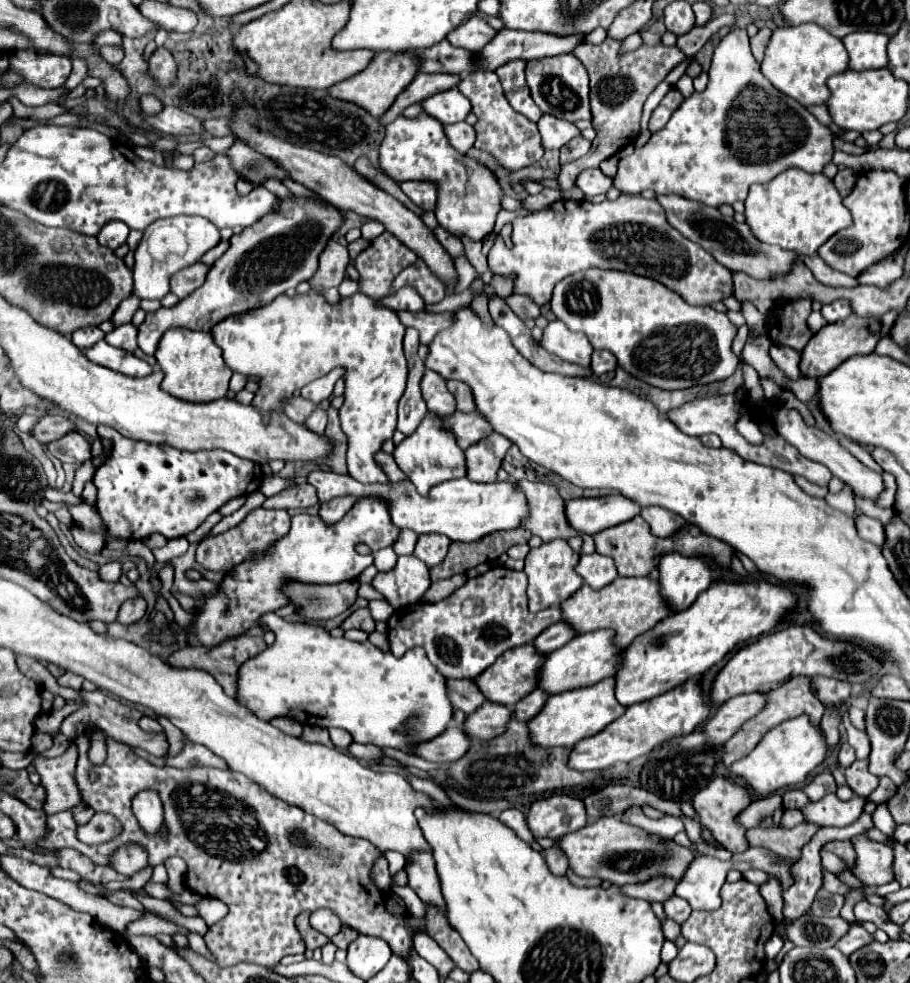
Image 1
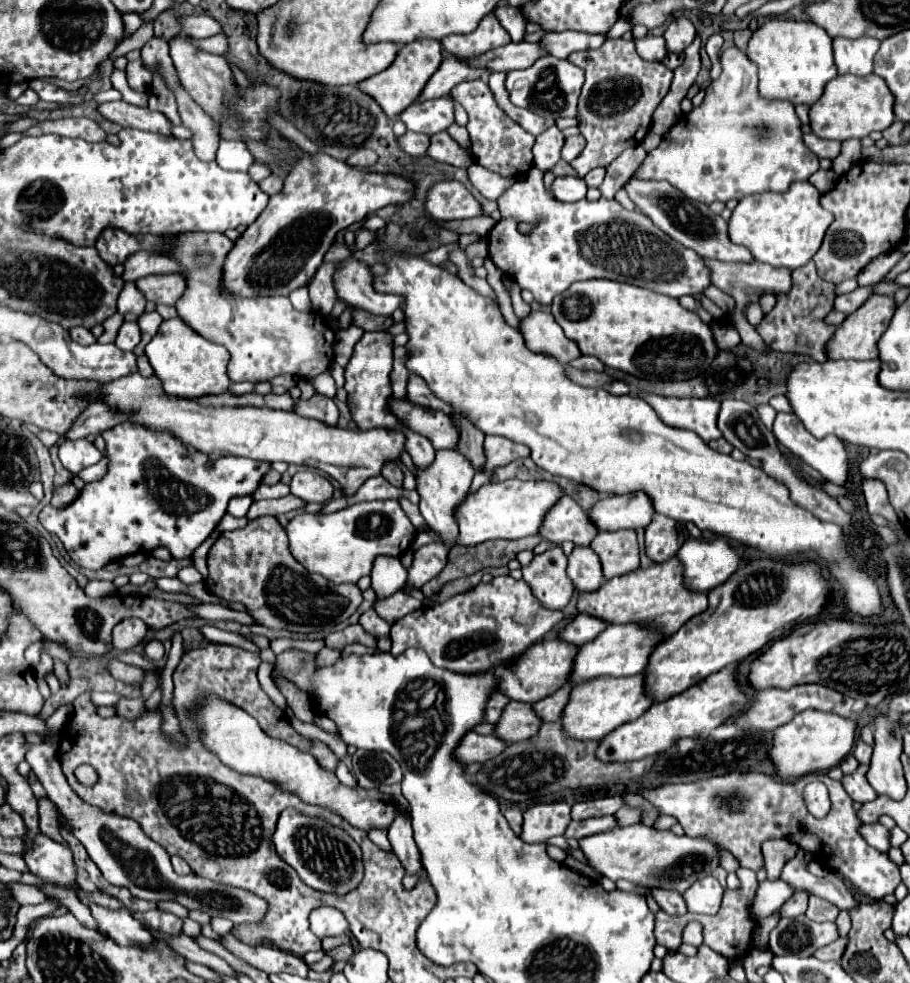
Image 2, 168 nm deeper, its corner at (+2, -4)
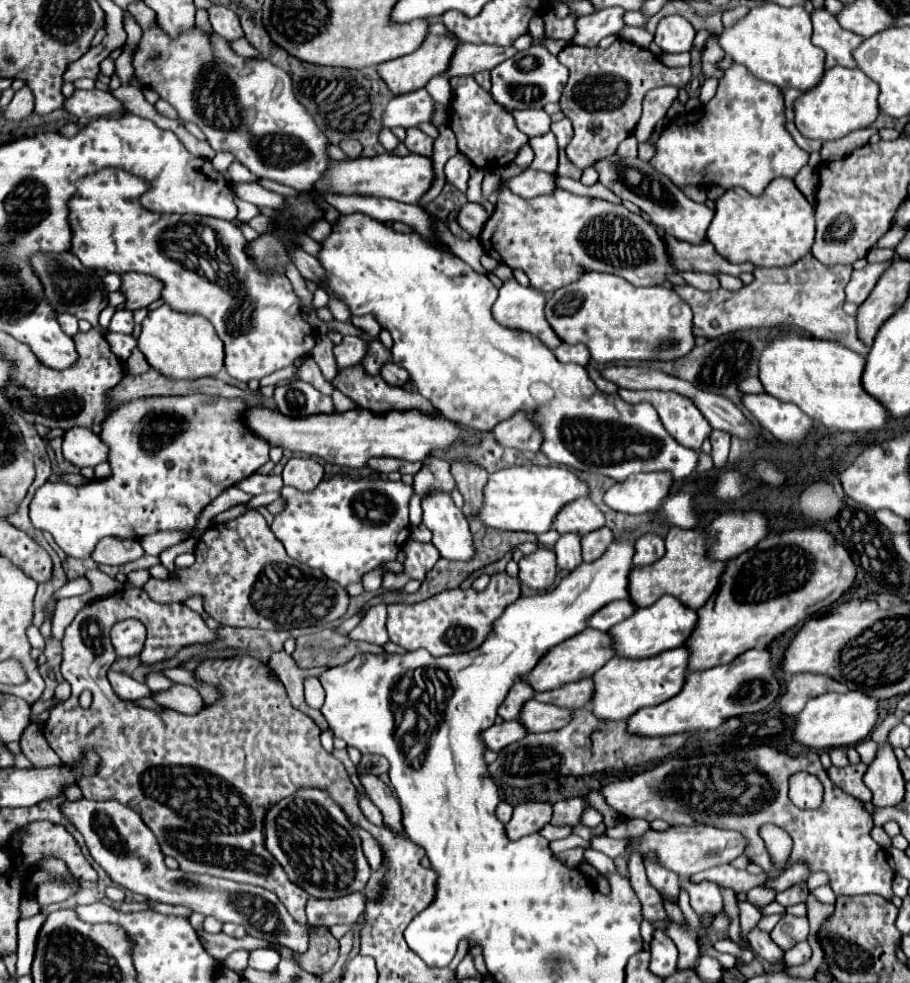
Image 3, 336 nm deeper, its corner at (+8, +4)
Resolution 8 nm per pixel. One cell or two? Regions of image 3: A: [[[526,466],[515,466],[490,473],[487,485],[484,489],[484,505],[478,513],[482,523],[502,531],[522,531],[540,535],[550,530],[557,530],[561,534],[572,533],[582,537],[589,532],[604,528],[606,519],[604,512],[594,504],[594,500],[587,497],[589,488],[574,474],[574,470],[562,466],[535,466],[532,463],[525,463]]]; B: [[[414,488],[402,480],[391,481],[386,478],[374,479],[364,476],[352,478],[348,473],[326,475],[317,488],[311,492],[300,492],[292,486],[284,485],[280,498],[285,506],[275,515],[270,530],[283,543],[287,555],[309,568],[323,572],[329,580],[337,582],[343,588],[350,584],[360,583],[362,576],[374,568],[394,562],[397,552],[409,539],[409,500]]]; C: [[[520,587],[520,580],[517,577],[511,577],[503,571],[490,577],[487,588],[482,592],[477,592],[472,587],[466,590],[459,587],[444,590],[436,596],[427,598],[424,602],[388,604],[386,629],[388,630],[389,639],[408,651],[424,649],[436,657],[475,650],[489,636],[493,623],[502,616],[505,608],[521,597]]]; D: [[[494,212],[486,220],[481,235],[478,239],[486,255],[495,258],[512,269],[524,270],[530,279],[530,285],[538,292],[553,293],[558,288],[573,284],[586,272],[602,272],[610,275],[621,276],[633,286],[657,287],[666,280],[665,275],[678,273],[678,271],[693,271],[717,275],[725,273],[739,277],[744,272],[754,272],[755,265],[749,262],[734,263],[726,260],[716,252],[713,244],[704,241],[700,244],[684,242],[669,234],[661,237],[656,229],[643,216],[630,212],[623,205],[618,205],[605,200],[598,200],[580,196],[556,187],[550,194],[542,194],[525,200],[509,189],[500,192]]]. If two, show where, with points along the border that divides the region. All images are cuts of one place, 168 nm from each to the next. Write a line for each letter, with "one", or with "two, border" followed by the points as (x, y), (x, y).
A: two, border (588, 497), (580, 497), (567, 504), (554, 518), (554, 527)
B: one
C: one
D: two, border (662, 237), (661, 239), (670, 254), (671, 264), (678, 270)

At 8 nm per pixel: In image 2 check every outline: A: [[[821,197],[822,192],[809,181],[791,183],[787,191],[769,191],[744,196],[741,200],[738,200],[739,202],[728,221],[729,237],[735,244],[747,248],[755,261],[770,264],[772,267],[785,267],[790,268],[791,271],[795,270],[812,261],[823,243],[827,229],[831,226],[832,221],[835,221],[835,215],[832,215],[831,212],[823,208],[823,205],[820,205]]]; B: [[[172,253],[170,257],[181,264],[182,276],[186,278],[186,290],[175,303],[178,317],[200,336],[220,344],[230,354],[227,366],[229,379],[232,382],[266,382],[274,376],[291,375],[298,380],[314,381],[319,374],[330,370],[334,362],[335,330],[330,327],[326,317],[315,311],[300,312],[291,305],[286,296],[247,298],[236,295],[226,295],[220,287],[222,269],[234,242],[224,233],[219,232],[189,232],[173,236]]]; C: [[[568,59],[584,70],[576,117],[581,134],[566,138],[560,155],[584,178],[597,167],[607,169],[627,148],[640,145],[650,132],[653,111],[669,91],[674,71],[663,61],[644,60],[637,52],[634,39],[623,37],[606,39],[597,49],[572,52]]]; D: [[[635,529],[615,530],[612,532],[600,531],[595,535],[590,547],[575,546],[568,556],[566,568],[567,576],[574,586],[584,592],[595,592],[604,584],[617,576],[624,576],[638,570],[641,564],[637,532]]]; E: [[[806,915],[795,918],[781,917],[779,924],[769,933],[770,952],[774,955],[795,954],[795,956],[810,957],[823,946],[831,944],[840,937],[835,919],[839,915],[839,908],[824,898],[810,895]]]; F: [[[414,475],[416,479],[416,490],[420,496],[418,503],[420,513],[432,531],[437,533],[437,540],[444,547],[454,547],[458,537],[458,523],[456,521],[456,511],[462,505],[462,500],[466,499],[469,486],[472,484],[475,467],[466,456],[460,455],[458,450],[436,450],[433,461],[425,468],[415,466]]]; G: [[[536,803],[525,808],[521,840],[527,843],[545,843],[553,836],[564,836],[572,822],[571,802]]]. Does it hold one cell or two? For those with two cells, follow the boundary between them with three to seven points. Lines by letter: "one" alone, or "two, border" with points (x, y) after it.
A: one
B: one
C: two, border (580, 135), (583, 137), (585, 145), (570, 163)
D: two, border (590, 546), (599, 558), (602, 573), (606, 578)
E: two, border (806, 914), (809, 918), (819, 922), (834, 922)
F: one
G: one

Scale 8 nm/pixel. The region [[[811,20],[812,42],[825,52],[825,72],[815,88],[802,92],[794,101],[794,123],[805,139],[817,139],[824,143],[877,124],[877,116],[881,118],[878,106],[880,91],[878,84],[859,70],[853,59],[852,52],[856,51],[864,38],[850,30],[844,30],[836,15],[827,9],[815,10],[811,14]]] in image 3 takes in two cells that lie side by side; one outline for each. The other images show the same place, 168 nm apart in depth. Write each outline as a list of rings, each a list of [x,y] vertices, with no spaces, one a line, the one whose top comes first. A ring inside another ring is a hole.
[[[827,9],[815,10],[811,14],[812,20],[812,42],[821,51],[825,52],[825,69],[842,66],[844,68],[855,68],[857,63],[853,59],[852,52],[856,51],[864,38],[844,30],[838,23],[836,15]]]
[[[837,65],[836,67],[825,69],[823,78],[821,78],[819,84],[811,90],[802,92],[799,98],[794,101],[793,113],[795,127],[802,136],[805,136],[805,139],[817,139],[821,140],[821,143],[843,138],[843,136],[855,130],[867,128],[867,126],[871,127],[877,124],[875,122],[877,116],[881,118],[878,106],[879,92],[878,84],[868,78],[857,67],[850,69]]]

